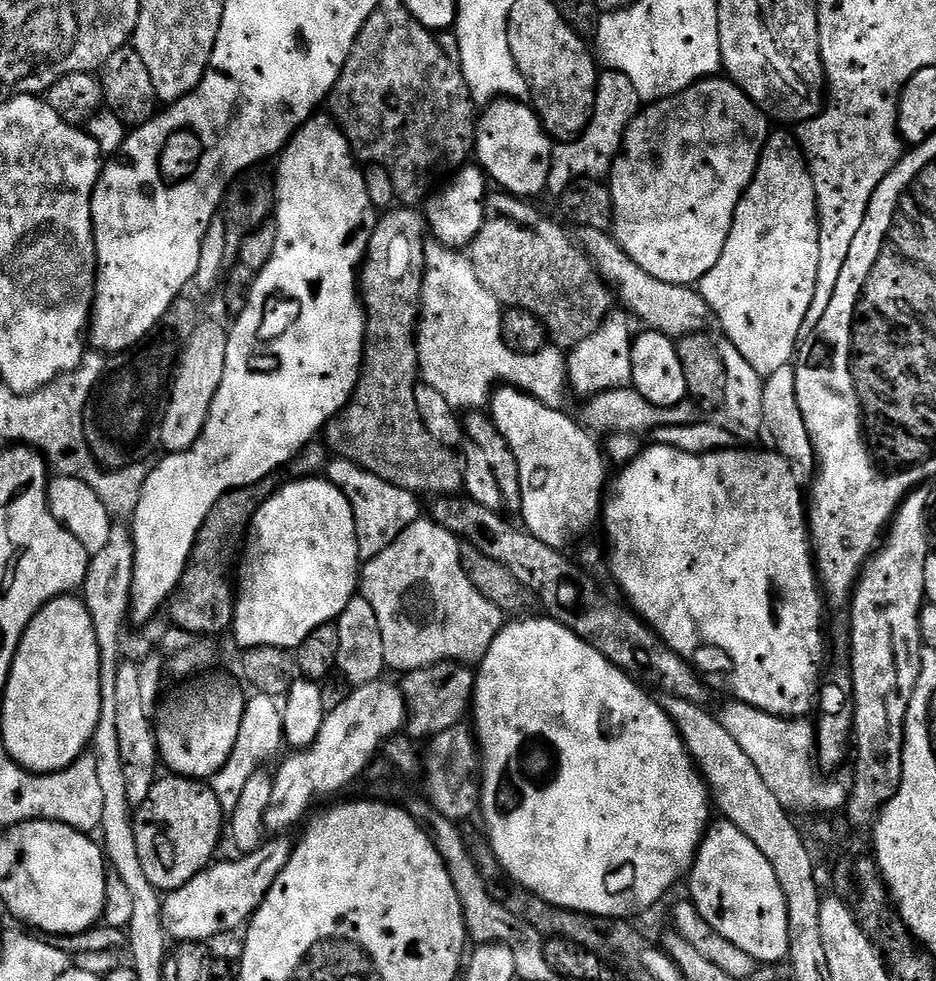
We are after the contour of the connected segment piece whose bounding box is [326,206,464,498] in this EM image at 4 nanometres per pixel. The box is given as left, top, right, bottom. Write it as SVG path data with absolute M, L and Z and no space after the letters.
M396 206L377 219L358 273L360 298L368 318L364 364L351 400L331 421L330 428L340 436L330 437L326 444L339 459L354 462L402 490L420 498L439 498L455 496L463 489L464 466L453 449L439 444L426 430L418 414L416 326L429 239L428 222L415 207Z

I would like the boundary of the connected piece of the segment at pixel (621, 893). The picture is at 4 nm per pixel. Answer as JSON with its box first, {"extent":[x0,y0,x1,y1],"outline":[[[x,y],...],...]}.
{"extent":[470,618,710,918],"outline":[[[524,618],[513,619],[516,620],[513,624],[512,621],[505,623],[494,638],[490,650],[475,669],[476,689],[472,695],[470,720],[474,725],[476,742],[480,745],[482,761],[480,812],[484,816],[483,827],[498,862],[521,888],[538,894],[538,898],[546,898],[546,902],[554,906],[595,916],[632,918],[635,912],[644,912],[647,908],[654,907],[675,886],[679,876],[689,875],[691,866],[696,861],[696,851],[700,849],[704,833],[710,827],[708,785],[697,772],[696,763],[686,750],[676,723],[668,717],[663,703],[651,691],[645,690],[621,668],[610,663],[593,644],[574,634],[565,624],[551,618],[520,619]]]}

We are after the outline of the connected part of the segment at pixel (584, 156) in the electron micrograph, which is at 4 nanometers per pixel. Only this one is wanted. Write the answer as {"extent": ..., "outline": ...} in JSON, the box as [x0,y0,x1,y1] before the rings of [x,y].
{"extent":[547,71,641,194],"outline":[[[601,71],[596,81],[596,105],[587,128],[575,140],[560,142],[553,147],[547,191],[559,194],[576,180],[607,177],[611,173],[613,162],[622,151],[626,130],[641,108],[640,95],[638,90],[634,90],[630,78],[626,78],[621,72]]]}

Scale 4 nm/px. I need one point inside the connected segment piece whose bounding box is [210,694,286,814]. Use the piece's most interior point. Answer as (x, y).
(261, 734)

